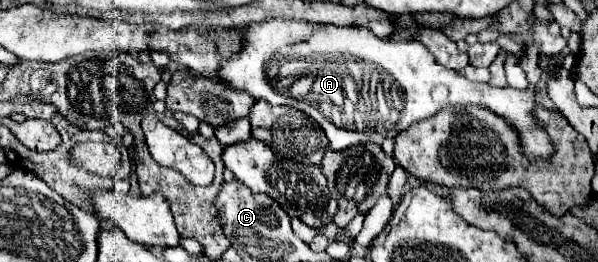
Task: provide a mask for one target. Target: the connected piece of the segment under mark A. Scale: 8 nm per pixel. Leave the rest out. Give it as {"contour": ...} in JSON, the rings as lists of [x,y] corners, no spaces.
{"contour":[[[292,18],[254,22],[242,30],[242,48],[220,62],[216,76],[236,92],[250,92],[272,106],[286,104],[306,112],[326,132],[332,150],[360,142],[382,144],[410,124],[454,104],[482,104],[502,116],[518,130],[528,158],[546,158],[554,150],[548,134],[532,118],[534,88],[492,88],[470,82],[456,70],[440,66],[424,44],[384,42],[368,28],[340,28]]]}

